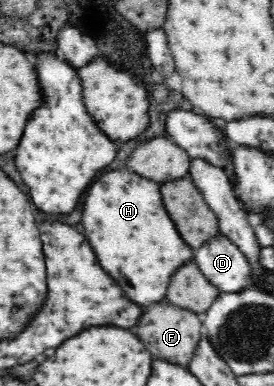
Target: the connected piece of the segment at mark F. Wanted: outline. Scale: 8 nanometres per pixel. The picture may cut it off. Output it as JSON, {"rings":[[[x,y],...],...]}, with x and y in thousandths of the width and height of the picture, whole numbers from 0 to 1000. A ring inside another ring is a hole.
{"rings":[[[606,775],[566,782],[526,798],[529,813],[515,824],[515,834],[493,850],[500,876],[522,881],[529,902],[551,912],[562,933],[599,933],[617,943],[657,948],[661,953],[686,953],[690,938],[704,933],[719,896],[741,870],[741,845],[734,824],[701,806],[668,803],[631,793]],[[529,855],[529,860],[515,860]]]}

